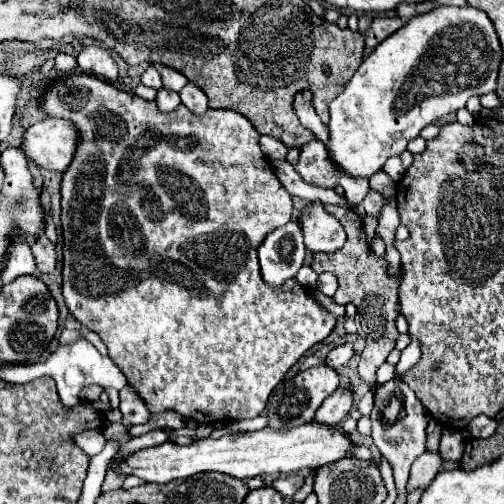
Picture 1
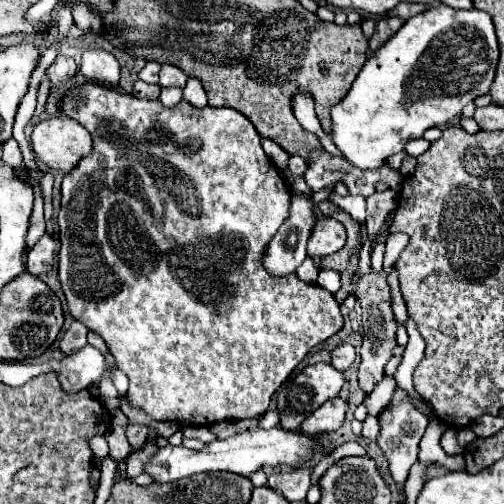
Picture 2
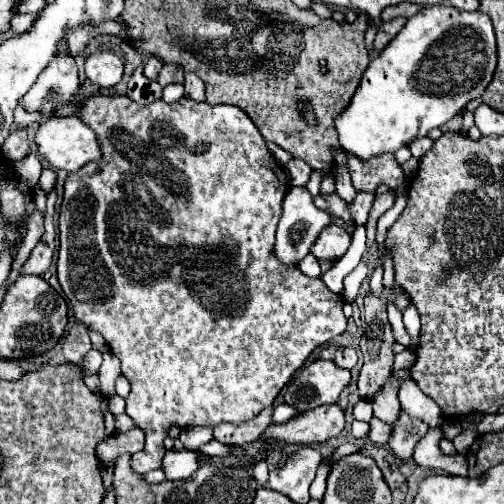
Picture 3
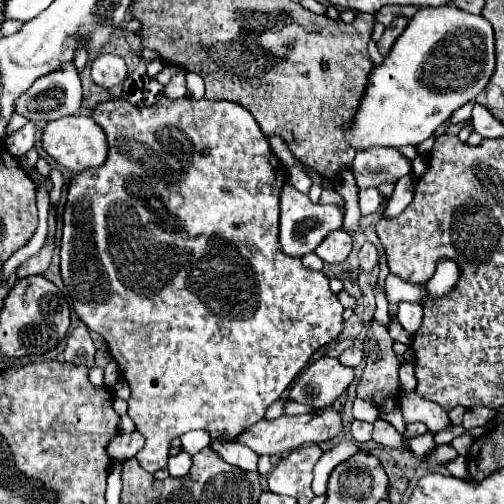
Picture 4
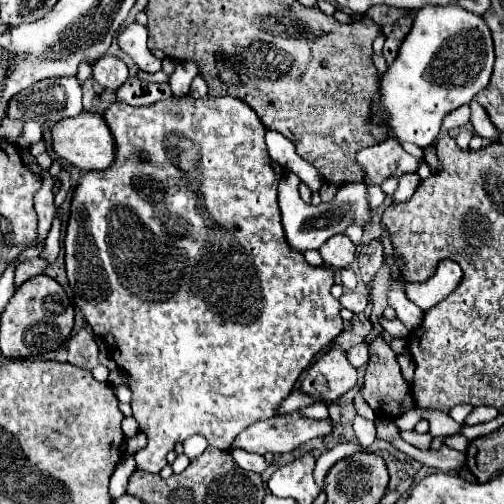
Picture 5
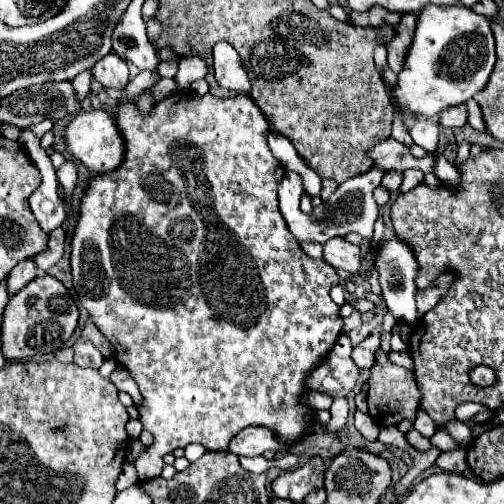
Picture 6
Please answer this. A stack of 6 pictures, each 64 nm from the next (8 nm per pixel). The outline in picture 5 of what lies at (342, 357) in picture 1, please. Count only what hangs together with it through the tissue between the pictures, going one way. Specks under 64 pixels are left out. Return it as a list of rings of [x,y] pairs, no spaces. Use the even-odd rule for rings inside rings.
[[[362,342],[362,344],[354,346],[354,348],[350,348],[350,350],[346,352],[346,356],[348,356],[350,364],[354,364],[356,368],[362,368],[362,366],[366,366],[366,362],[370,360],[368,348],[370,348],[370,344],[368,344],[368,342]]]

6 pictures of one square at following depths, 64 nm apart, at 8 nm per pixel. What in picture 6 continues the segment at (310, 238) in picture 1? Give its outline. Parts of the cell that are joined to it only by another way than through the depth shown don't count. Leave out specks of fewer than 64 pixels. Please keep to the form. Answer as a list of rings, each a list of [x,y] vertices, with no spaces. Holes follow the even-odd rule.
[[[332,238],[324,244],[324,260],[332,264],[336,270],[342,268],[350,278],[356,278],[362,270],[362,250],[346,242],[344,238]]]

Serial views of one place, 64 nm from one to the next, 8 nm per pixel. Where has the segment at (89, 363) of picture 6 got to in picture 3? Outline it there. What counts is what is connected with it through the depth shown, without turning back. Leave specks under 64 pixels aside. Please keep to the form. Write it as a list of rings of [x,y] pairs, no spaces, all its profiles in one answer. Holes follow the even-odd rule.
[[[74,324],[70,332],[66,334],[64,340],[64,356],[72,364],[82,364],[86,354],[92,350],[90,338],[88,338],[88,328],[84,324]]]

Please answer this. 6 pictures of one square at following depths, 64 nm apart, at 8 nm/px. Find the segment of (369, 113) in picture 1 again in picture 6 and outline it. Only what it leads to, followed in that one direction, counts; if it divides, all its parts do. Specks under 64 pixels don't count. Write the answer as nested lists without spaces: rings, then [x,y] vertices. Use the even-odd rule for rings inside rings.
[[[430,4],[420,12],[406,66],[394,88],[396,104],[406,114],[404,124],[418,146],[428,152],[438,150],[438,112],[446,106],[462,104],[480,92],[486,86],[494,64],[496,46],[490,18],[480,16],[462,4]]]

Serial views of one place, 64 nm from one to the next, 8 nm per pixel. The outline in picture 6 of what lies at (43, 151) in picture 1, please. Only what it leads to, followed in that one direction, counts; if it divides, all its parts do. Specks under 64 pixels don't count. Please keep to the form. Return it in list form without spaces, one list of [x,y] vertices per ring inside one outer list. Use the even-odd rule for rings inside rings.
[[[92,110],[92,112],[80,112],[64,130],[64,142],[66,150],[74,156],[74,160],[80,160],[90,170],[98,174],[112,172],[124,162],[126,156],[126,140],[118,128],[116,116],[108,110]]]

